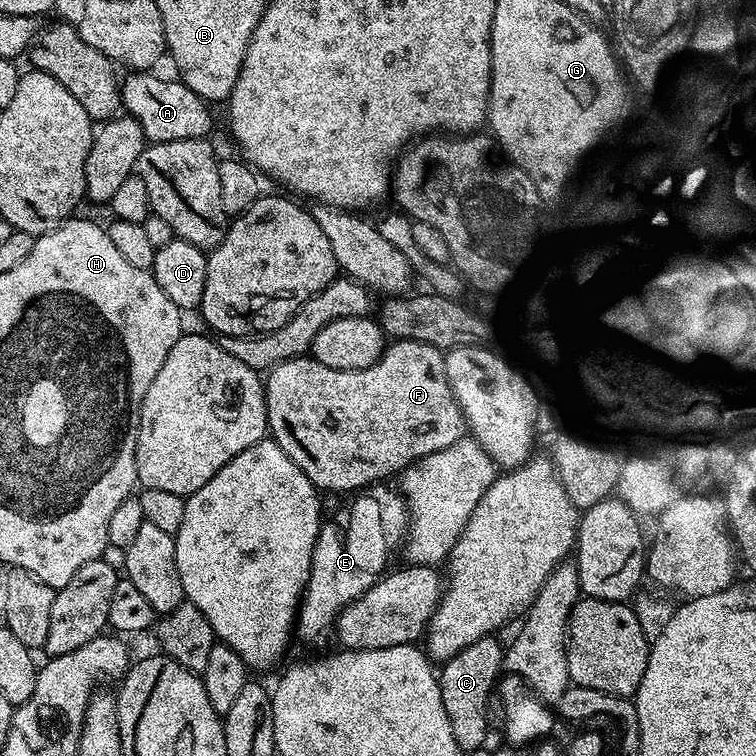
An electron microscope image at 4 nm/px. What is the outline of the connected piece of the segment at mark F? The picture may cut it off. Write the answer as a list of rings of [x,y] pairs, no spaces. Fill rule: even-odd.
[[[392,340],[381,352],[379,358],[362,370],[330,370],[330,366],[322,366],[322,362],[312,359],[311,355],[295,356],[286,362],[276,364],[274,367],[267,369],[263,385],[264,405],[268,415],[268,432],[271,439],[275,440],[278,446],[282,446],[282,450],[299,466],[302,474],[306,474],[306,478],[310,478],[310,482],[325,493],[327,493],[326,491],[353,491],[352,493],[355,493],[357,490],[367,489],[377,482],[387,481],[384,480],[387,476],[393,475],[392,477],[395,477],[426,454],[434,454],[438,450],[446,450],[446,446],[450,446],[462,439],[462,417],[444,378],[444,358],[441,349],[422,342]]]

